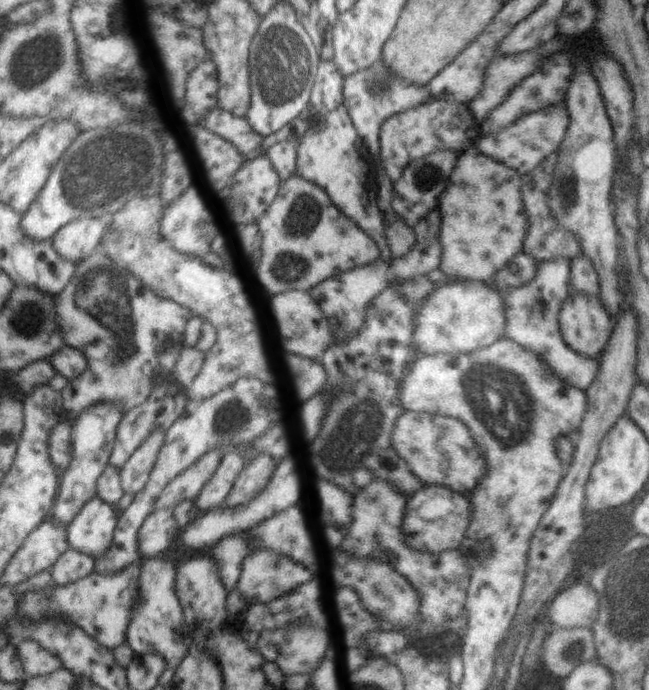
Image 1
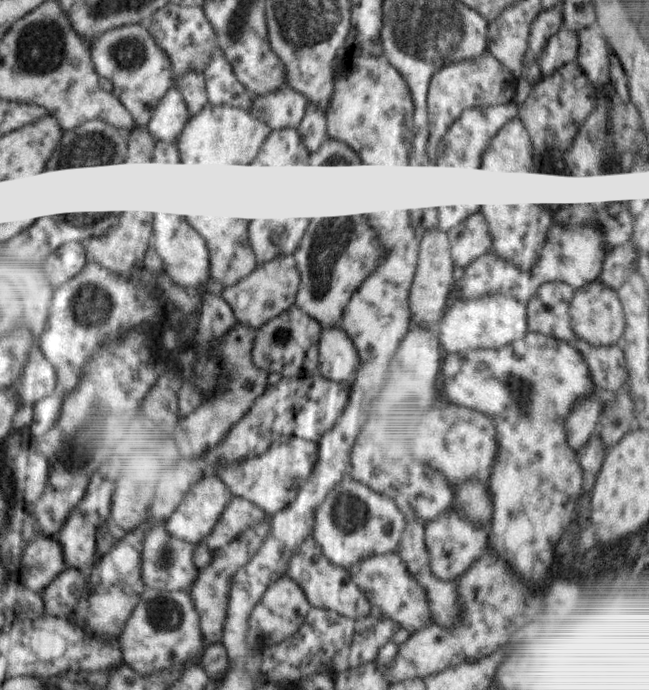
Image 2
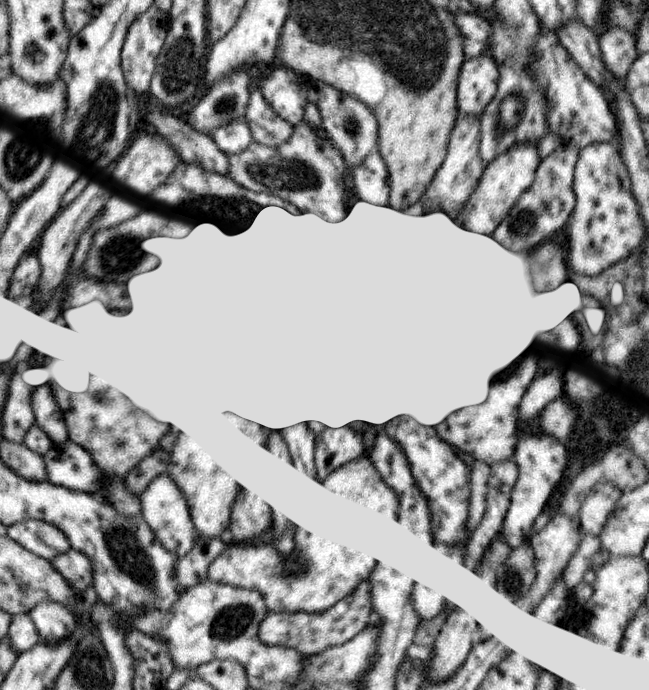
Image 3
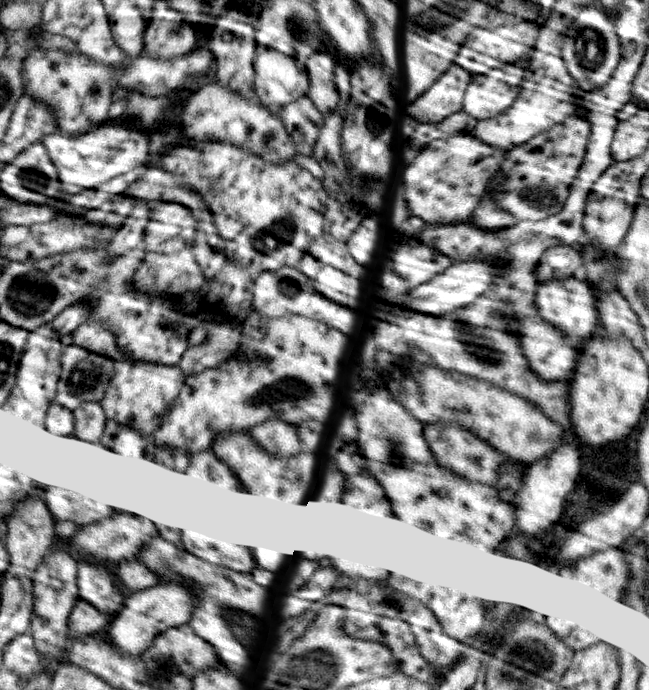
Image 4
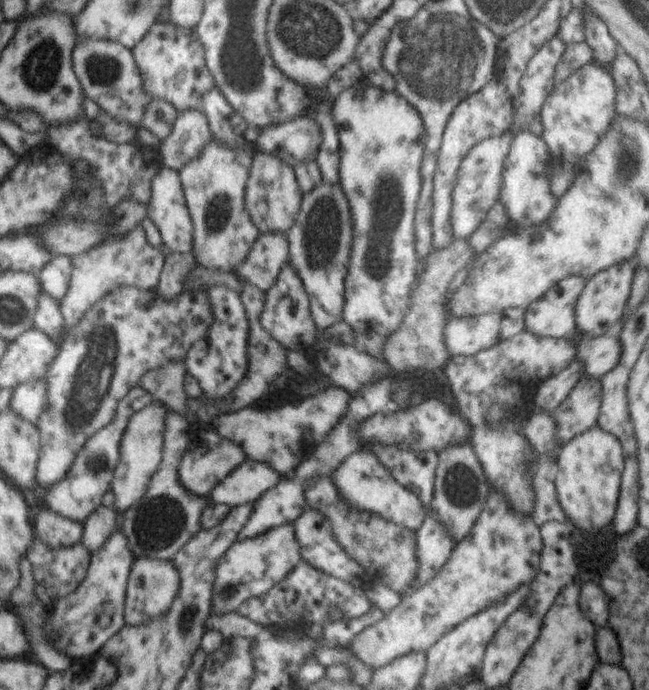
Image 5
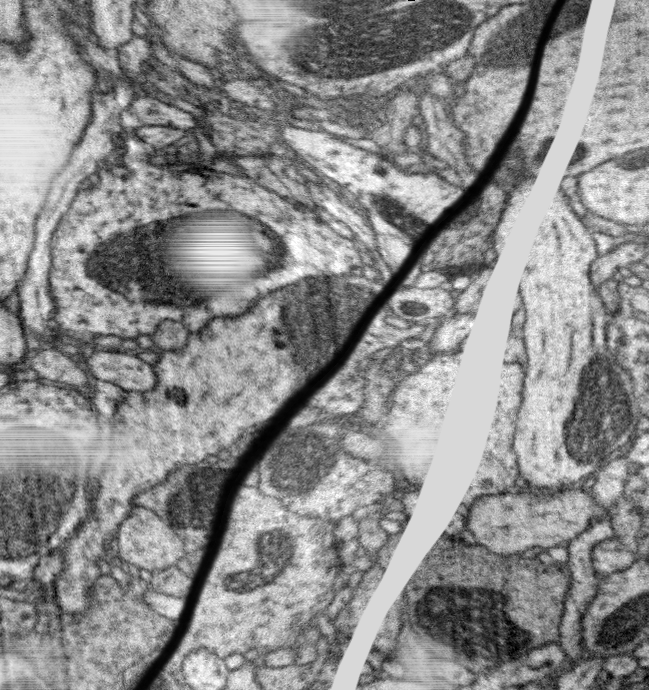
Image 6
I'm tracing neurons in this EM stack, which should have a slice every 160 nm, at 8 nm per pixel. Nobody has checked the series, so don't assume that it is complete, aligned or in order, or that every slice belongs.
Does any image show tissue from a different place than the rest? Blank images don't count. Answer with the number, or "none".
6

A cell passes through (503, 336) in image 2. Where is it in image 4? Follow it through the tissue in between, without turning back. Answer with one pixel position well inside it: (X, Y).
(417, 263)

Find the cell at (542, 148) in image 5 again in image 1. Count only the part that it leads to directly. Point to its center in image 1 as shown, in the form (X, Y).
(482, 231)

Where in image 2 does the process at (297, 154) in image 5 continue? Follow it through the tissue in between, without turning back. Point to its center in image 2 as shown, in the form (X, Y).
(283, 108)

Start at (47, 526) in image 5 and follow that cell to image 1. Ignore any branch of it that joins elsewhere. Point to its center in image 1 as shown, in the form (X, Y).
(47, 543)

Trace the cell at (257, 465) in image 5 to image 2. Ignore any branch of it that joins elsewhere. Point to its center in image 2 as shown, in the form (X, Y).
(242, 514)

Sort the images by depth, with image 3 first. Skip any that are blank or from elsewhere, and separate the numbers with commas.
3, 4, 1, 2, 5

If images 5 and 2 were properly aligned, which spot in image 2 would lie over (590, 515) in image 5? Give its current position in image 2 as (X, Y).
(617, 540)

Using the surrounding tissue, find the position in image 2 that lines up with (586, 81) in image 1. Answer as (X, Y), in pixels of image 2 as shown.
(598, 72)

